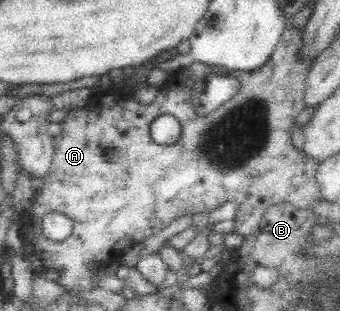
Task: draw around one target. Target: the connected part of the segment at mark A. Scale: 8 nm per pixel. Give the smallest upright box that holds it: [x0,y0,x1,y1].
[17,25,322,295]

